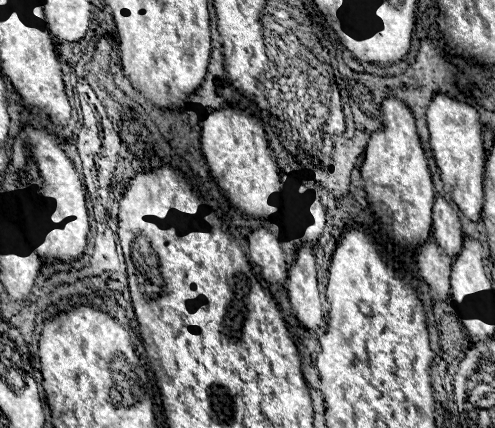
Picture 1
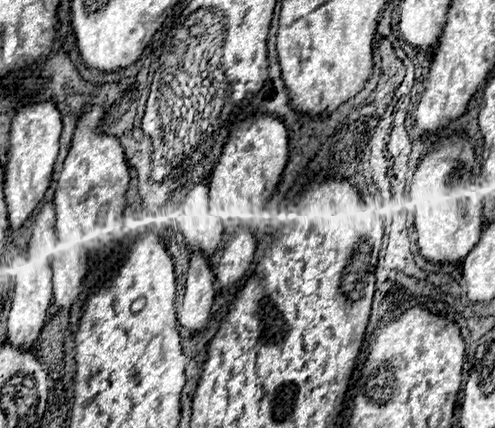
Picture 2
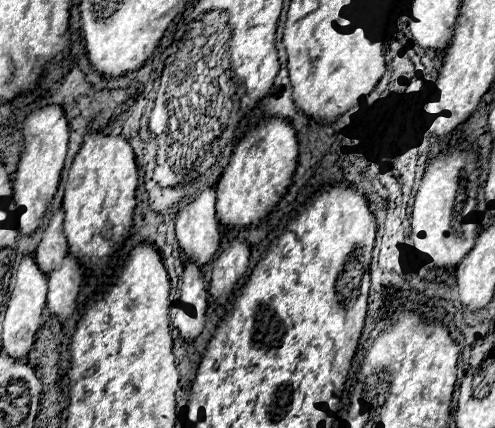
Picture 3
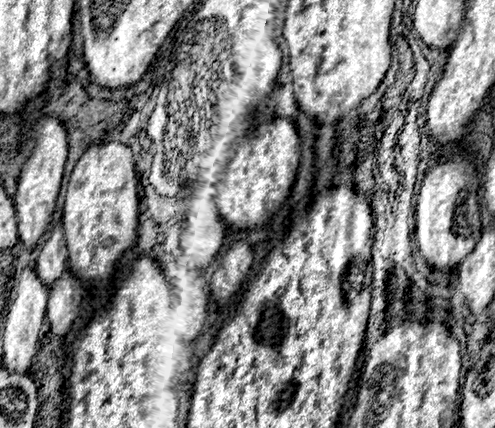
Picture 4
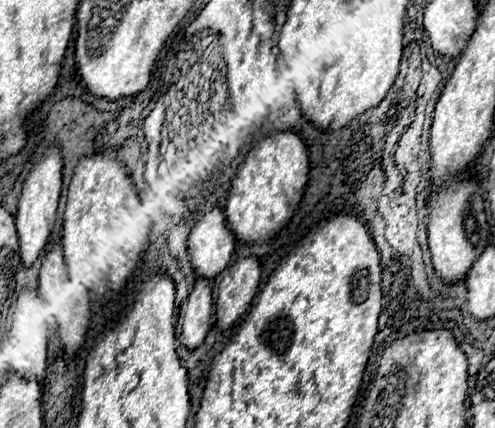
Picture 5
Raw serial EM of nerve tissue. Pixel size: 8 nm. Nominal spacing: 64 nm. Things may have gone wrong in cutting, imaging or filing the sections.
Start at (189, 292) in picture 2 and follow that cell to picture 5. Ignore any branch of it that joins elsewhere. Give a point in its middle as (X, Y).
(198, 318)

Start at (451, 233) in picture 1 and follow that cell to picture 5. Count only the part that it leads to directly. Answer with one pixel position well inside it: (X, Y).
(54, 281)

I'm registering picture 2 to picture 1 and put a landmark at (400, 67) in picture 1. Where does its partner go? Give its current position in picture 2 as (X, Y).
(87, 68)

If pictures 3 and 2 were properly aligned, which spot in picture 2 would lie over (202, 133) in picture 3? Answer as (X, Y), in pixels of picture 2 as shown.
(195, 134)

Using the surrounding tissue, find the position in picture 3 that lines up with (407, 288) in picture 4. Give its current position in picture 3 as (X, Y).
(405, 293)

